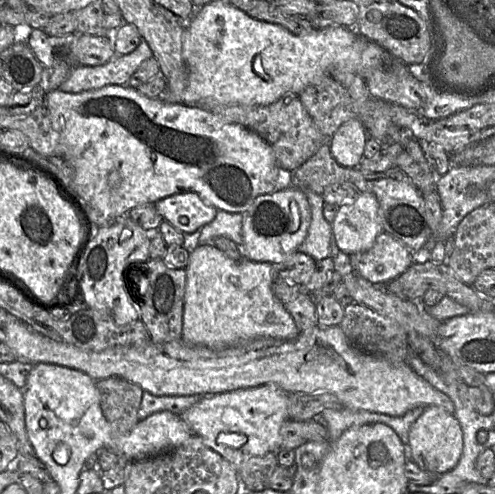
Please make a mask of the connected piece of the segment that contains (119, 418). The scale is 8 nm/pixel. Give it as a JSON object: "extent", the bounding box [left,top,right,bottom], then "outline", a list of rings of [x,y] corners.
{"extent":[96,378,144,435],"outline":[[[105,378],[96,382],[102,411],[115,434],[127,435],[140,421],[138,411],[144,390],[124,378]]]}

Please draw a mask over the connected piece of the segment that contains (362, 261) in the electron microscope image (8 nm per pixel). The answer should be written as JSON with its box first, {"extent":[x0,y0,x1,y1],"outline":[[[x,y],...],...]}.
{"extent":[349,232,415,286],"outline":[[[385,232],[369,250],[350,254],[349,260],[353,271],[378,286],[386,286],[415,262],[413,252]]]}

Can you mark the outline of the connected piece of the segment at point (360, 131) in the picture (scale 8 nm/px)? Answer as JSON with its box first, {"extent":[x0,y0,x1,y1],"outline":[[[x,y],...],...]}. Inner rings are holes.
{"extent":[329,119,368,168],"outline":[[[351,119],[340,126],[329,141],[329,147],[336,162],[348,168],[357,168],[364,158],[368,140],[365,127],[358,119]]]}

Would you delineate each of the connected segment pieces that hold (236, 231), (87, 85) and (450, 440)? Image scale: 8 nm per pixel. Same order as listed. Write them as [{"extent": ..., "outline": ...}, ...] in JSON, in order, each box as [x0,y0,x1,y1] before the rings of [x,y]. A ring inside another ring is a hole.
[{"extent":[199,210,243,246],"outline":[[[218,210],[215,218],[200,229],[199,244],[208,244],[208,241],[217,236],[231,239],[241,246],[243,214]]]},{"extent":[59,39,152,93],"outline":[[[142,39],[134,51],[126,55],[114,56],[104,65],[74,66],[59,90],[66,93],[79,93],[100,89],[107,85],[127,85],[129,78],[141,63],[152,57],[149,45]]]},{"extent":[408,406,463,475],"outline":[[[426,406],[409,431],[408,457],[422,470],[443,475],[455,468],[463,451],[463,432],[454,416],[443,407]]]}]

